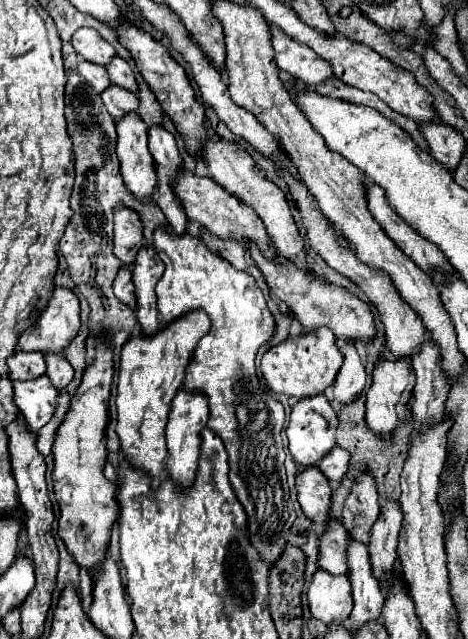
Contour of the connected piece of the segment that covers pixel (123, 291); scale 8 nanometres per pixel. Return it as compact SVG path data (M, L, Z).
M124 267L118 271L116 279L114 279L114 293L118 295L118 299L128 305L128 307L136 307L136 297L134 297L134 285L132 285L132 279L130 279L130 269Z

